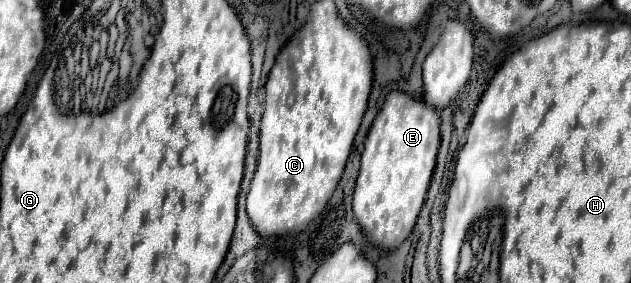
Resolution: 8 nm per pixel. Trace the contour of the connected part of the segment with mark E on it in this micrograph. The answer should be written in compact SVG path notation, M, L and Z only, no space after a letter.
M401 91L387 95L367 133L353 193L355 221L373 243L395 249L411 233L429 189L439 141L439 113L435 107Z

